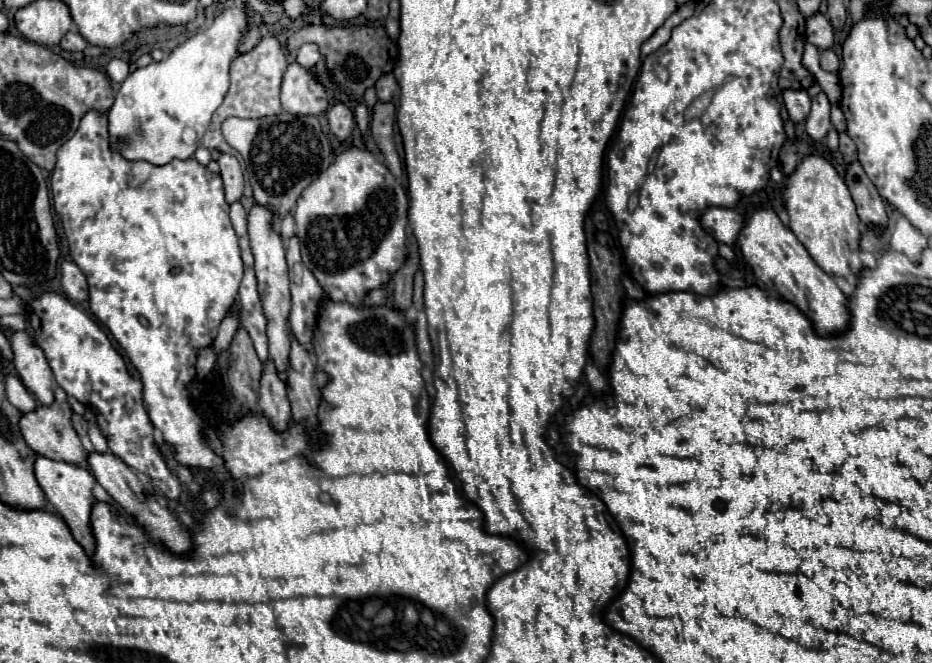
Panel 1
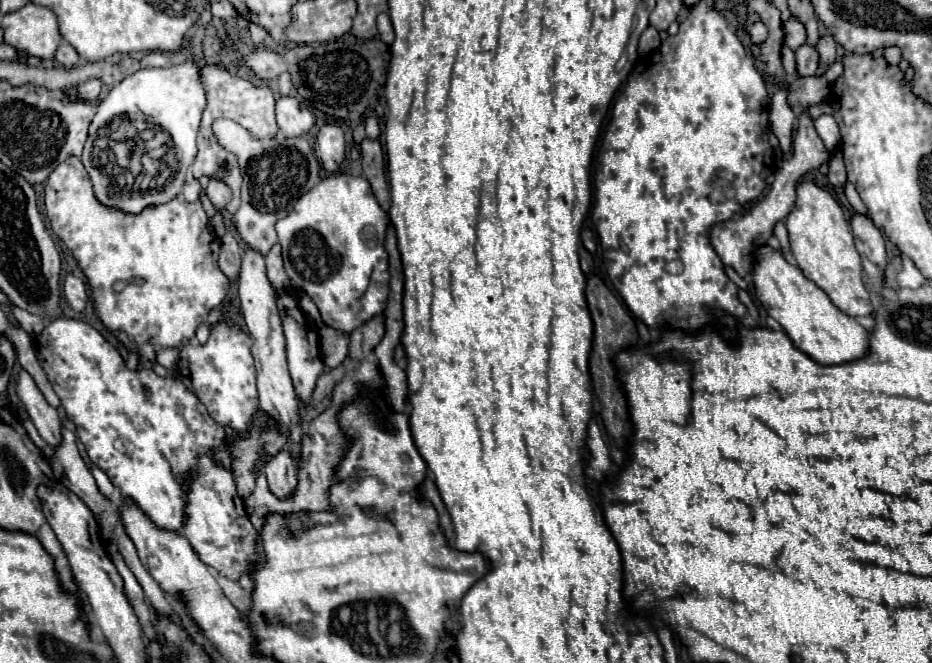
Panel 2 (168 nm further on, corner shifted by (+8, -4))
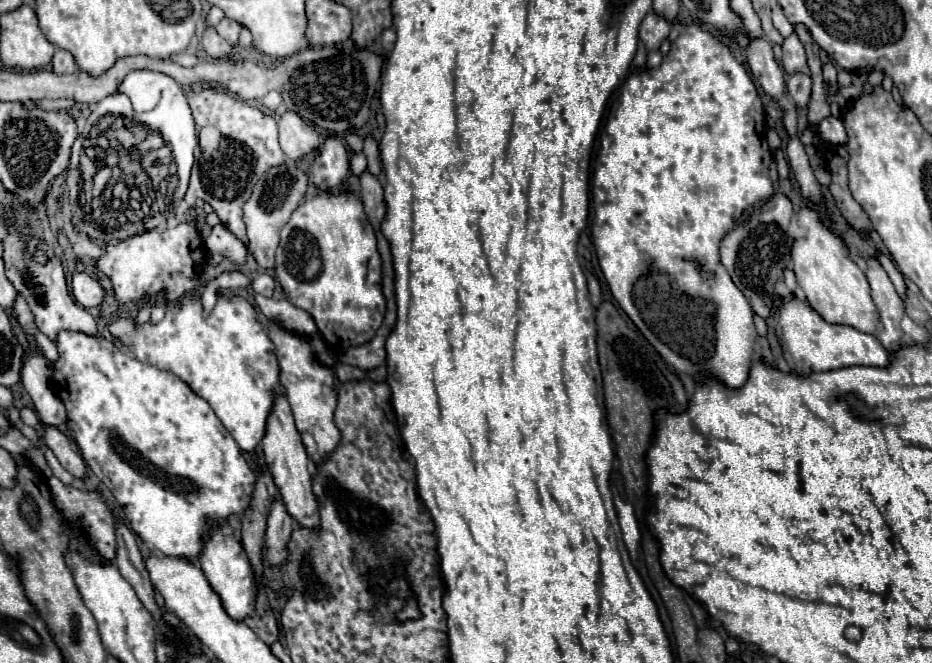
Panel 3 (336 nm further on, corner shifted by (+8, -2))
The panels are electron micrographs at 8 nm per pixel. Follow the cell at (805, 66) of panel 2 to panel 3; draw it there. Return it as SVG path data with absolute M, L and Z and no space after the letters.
M796 73L796 75L788 75L786 81L788 93L794 99L794 103L798 107L806 107L810 101L810 89L812 89L812 79L806 73Z

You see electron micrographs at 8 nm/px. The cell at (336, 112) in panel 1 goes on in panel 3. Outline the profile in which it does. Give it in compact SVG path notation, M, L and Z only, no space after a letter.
M326 137L318 151L316 163L310 167L314 185L318 189L328 191L340 185L342 179L346 179L348 171L350 171L350 165L348 165L346 147L338 137Z

